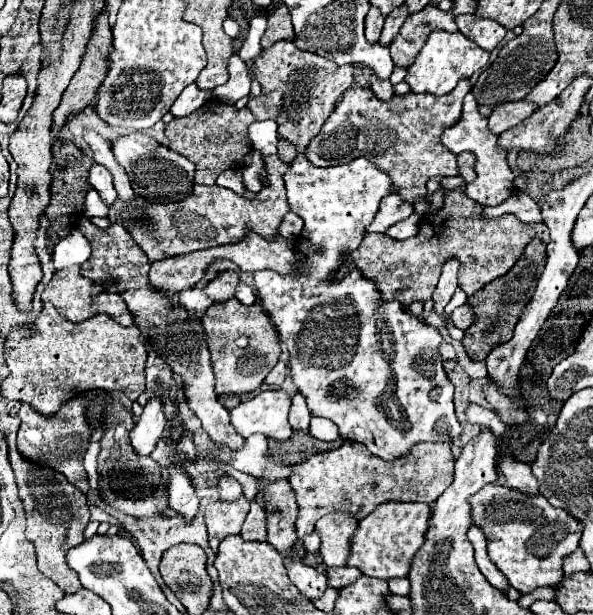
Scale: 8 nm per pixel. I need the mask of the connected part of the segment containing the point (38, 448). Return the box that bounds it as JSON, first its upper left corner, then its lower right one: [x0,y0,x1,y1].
[17,399,91,493]

